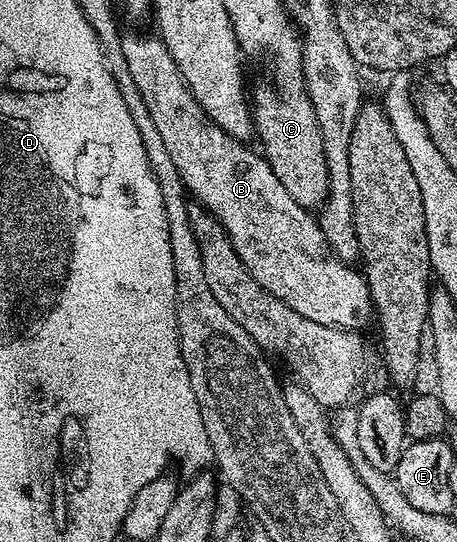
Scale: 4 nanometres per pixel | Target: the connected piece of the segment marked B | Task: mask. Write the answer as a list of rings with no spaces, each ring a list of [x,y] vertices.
[[[131,32],[120,39],[121,50],[125,62],[129,66],[129,74],[133,76],[133,86],[145,98],[145,106],[149,106],[149,118],[153,118],[153,126],[165,141],[165,150],[169,150],[169,158],[173,158],[173,166],[177,166],[177,174],[181,178],[184,189],[190,199],[207,211],[213,213],[217,222],[229,234],[229,242],[233,242],[233,250],[237,250],[237,258],[253,274],[257,286],[261,286],[273,298],[281,298],[289,310],[297,310],[305,318],[313,322],[321,322],[323,326],[333,326],[344,330],[362,329],[367,315],[373,312],[371,295],[362,271],[353,269],[329,246],[325,234],[321,230],[318,219],[308,209],[293,202],[289,190],[281,186],[281,178],[273,174],[267,159],[258,151],[255,152],[244,141],[234,140],[221,126],[217,126],[201,110],[197,98],[189,90],[189,86],[181,78],[181,70],[177,70],[177,62],[169,54],[158,35],[138,36]]]

